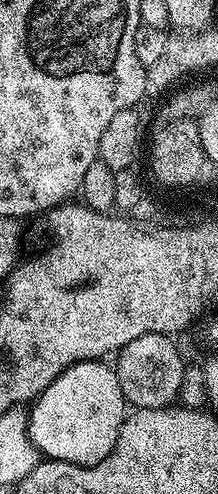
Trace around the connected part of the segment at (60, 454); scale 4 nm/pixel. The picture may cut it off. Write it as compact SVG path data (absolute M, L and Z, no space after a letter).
M73 362L31 403L28 436L45 459L93 466L110 456L126 417L126 403L116 371L106 363Z

